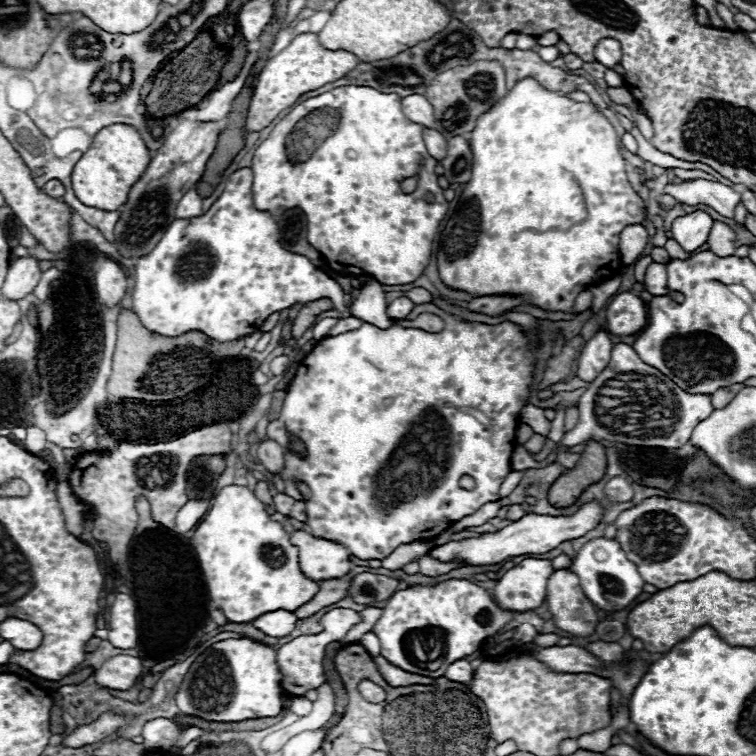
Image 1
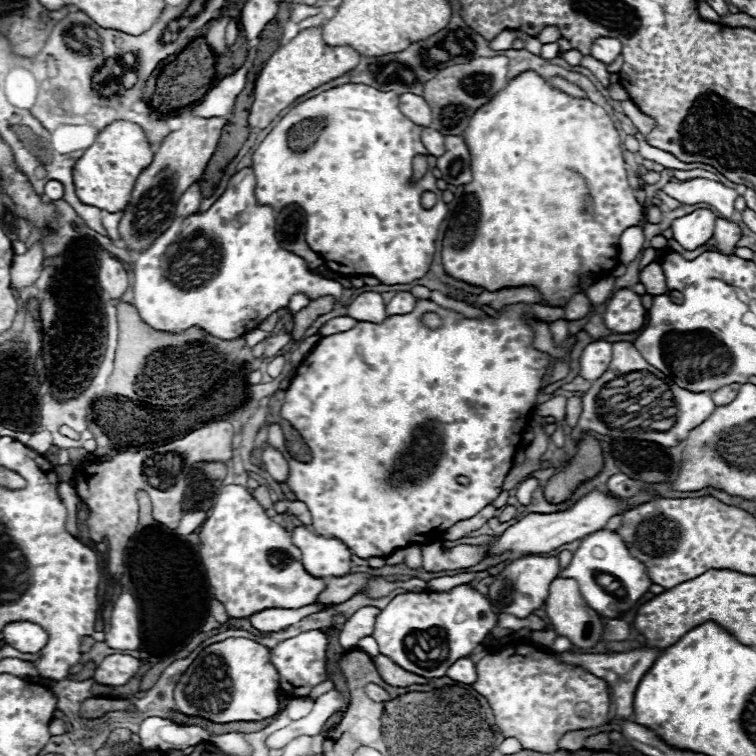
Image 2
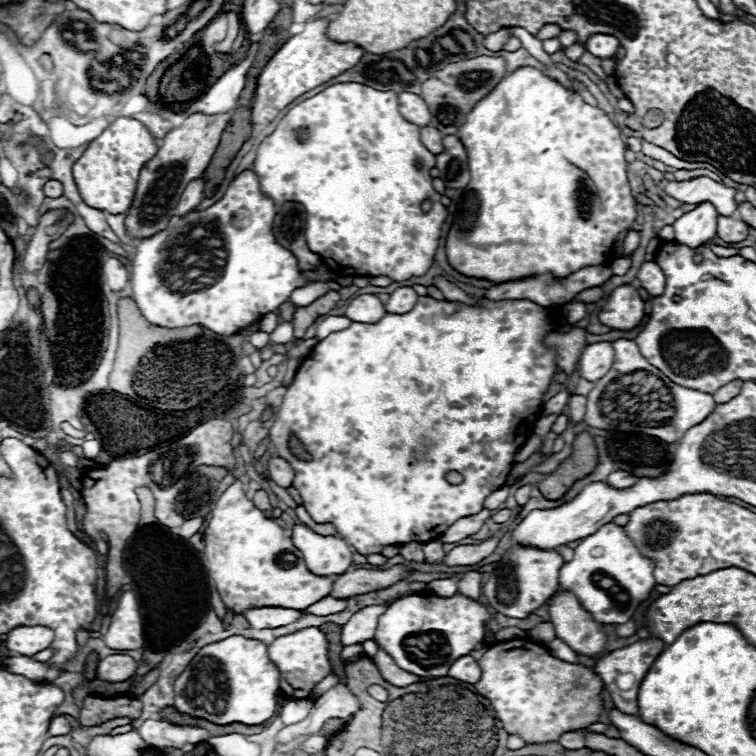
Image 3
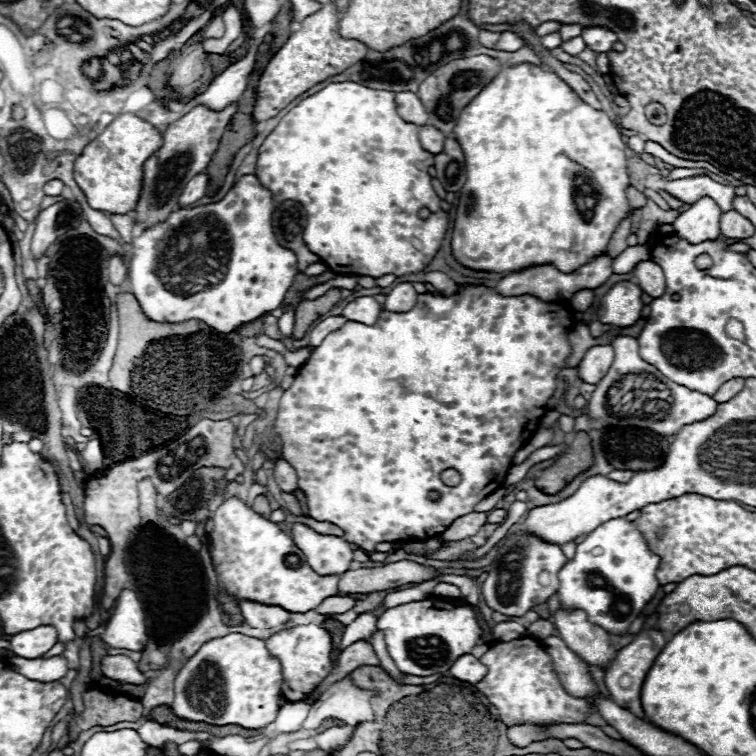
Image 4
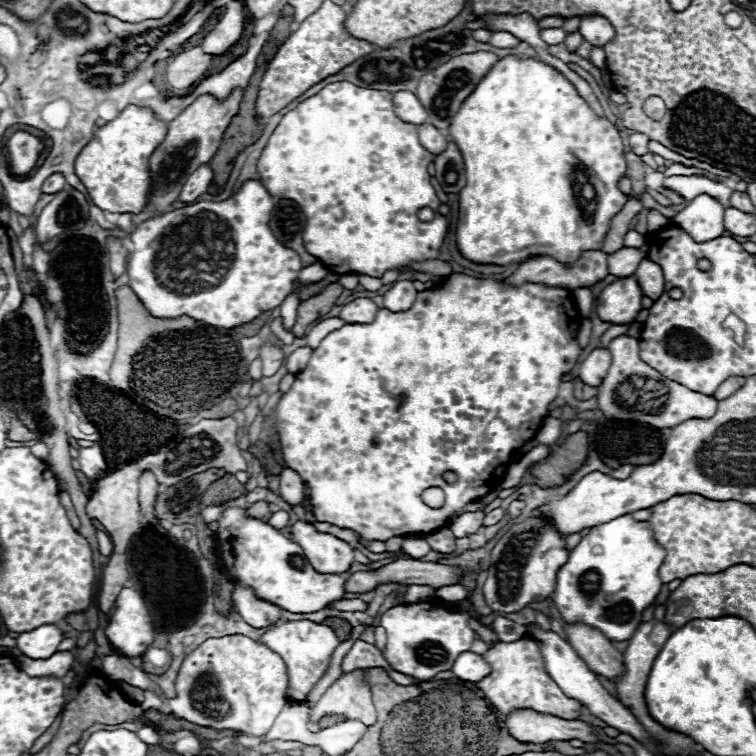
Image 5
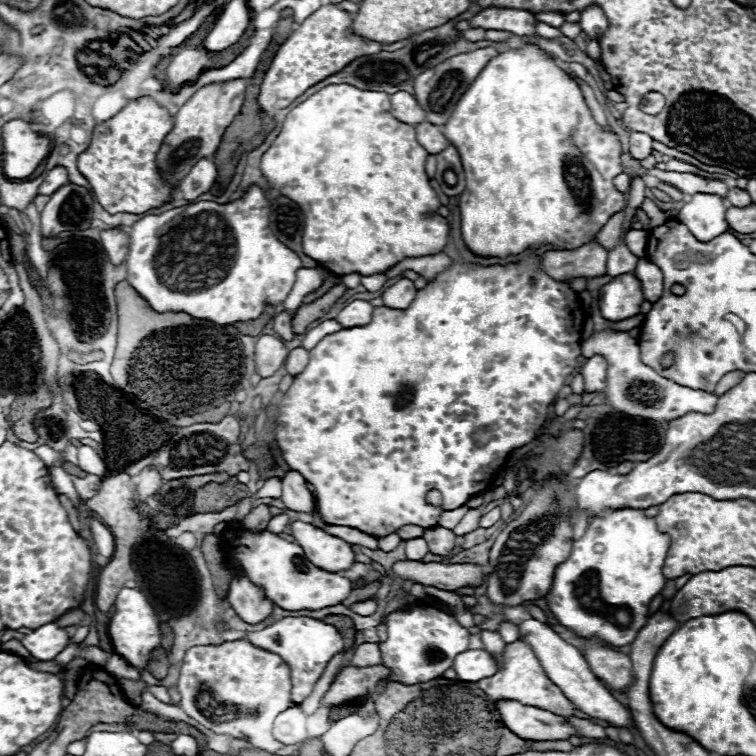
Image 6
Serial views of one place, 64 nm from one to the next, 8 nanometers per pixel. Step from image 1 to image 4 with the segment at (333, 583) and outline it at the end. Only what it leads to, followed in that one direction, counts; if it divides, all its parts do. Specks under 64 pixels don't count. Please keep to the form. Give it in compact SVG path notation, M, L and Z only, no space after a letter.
M400 560L394 564L386 564L382 568L358 568L348 570L338 580L338 594L370 594L378 590L396 588L408 582L424 582L434 578L434 568L424 568L410 560Z

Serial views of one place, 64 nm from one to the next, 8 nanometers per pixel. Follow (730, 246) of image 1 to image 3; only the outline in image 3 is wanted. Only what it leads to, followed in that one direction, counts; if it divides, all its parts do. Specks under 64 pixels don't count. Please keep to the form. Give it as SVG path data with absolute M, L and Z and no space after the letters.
M718 216L716 236L726 244L736 244L748 236L748 224L742 220L734 220L730 216Z

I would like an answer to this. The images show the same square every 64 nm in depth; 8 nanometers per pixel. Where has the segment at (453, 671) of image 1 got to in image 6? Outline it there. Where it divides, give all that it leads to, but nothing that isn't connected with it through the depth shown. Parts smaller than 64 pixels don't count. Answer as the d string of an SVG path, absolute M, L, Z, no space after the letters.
M466 650L454 658L454 672L460 680L478 682L496 672L496 664L486 650Z

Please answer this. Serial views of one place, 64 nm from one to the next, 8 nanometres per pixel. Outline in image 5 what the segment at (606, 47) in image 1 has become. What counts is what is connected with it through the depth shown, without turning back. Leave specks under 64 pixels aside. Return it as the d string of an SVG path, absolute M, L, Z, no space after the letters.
M590 16L580 20L580 34L586 42L590 42L596 48L604 48L610 40L614 40L614 28L606 18Z

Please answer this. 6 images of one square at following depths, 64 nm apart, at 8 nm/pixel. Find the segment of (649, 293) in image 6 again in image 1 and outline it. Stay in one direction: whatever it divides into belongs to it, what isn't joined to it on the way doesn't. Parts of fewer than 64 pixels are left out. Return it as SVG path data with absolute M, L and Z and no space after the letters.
M652 262L646 270L646 290L652 294L652 296L664 296L668 294L668 286L666 286L666 264L660 264L660 262Z

